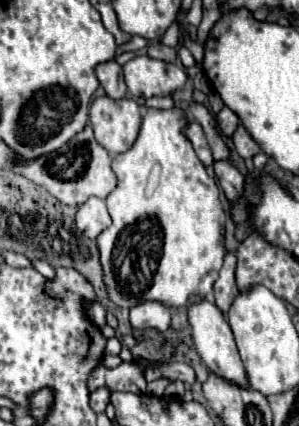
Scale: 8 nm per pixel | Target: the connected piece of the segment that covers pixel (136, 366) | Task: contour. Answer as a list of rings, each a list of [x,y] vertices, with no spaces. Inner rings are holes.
[[[142,359],[136,362],[122,362],[118,368],[104,368],[100,364],[92,374],[90,374],[90,390],[106,386],[110,390],[120,390],[120,392],[132,392],[132,394],[146,394],[146,380],[142,378],[142,370],[146,368],[150,361]]]

